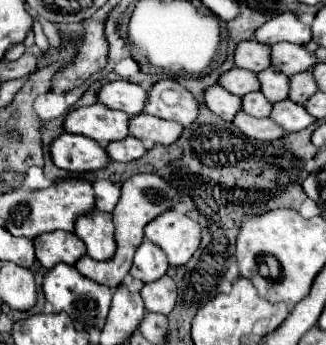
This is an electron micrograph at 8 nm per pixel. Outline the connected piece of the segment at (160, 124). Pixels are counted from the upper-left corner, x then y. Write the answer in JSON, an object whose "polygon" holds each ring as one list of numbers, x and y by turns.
{"polygon":[[141,113,131,119,131,129,129,133,141,141,153,141,159,145,171,145,175,143,181,133,183,125,177,121,167,121,167,119,157,119,153,115]]}

